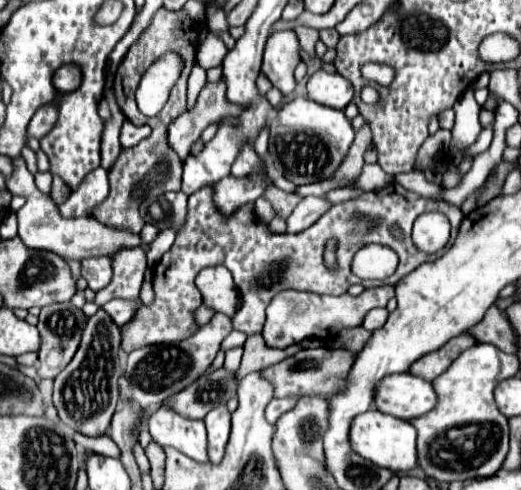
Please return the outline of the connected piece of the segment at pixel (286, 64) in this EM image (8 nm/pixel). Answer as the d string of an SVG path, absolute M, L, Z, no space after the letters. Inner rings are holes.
M293 30L273 32L265 44L265 56L261 72L279 88L285 96L295 90L293 70L299 64L299 40Z

